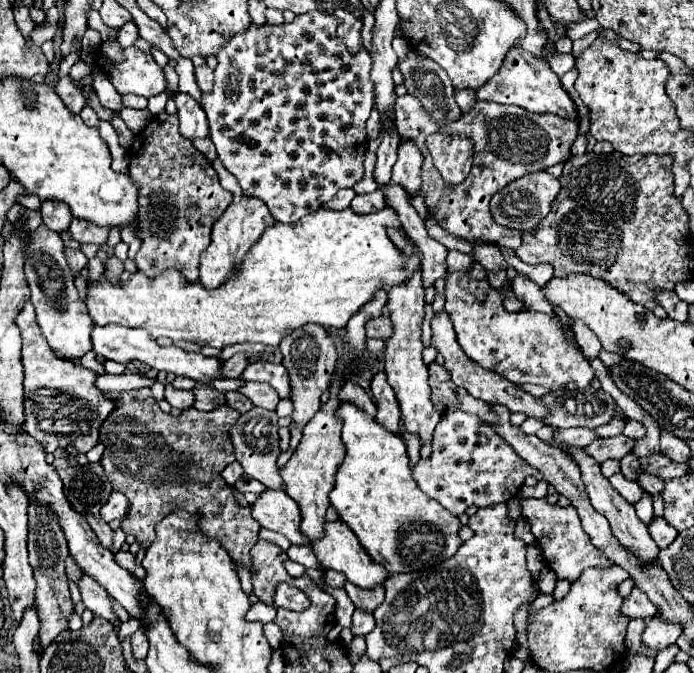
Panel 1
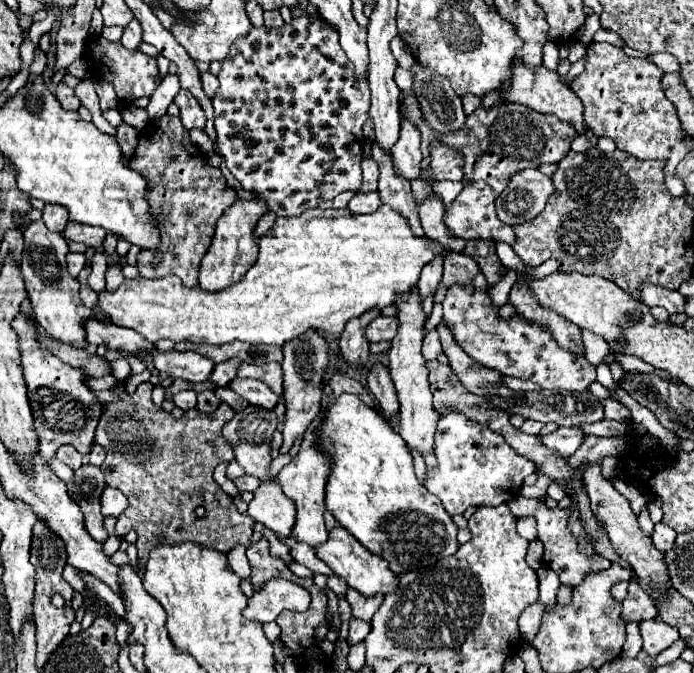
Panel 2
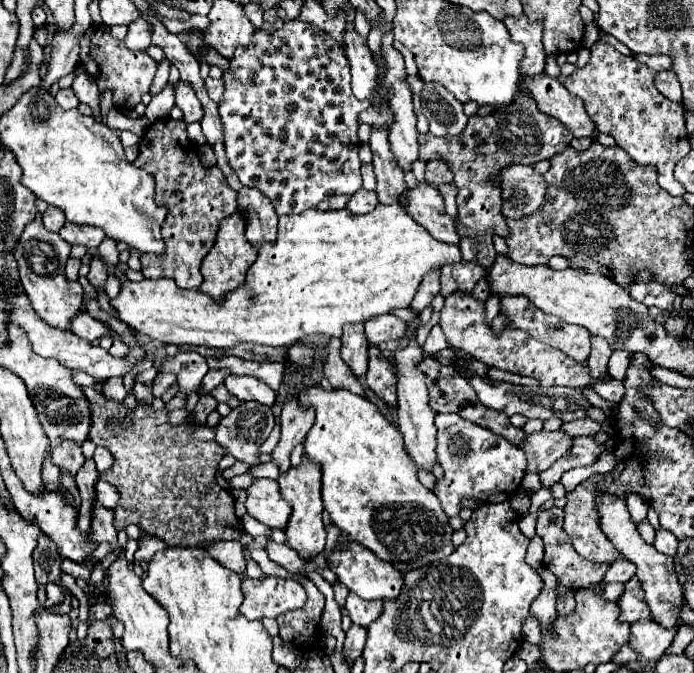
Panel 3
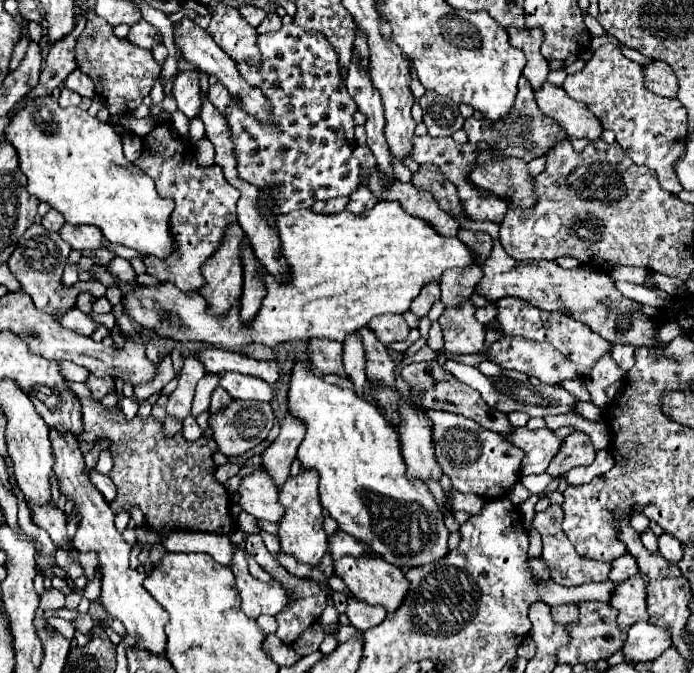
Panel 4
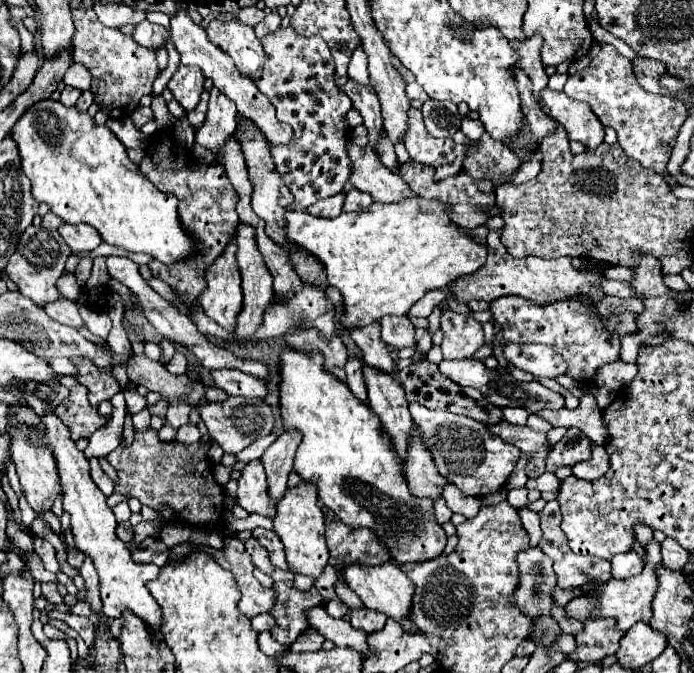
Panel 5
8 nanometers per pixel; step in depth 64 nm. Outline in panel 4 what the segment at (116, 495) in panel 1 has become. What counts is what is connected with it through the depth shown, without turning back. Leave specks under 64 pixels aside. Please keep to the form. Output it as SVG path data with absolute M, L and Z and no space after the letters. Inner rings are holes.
M92 468L90 480L92 480L92 484L98 488L98 492L102 492L102 496L106 498L106 502L112 502L112 500L116 498L114 482L112 482L108 476L104 476L104 474L100 474L96 468Z

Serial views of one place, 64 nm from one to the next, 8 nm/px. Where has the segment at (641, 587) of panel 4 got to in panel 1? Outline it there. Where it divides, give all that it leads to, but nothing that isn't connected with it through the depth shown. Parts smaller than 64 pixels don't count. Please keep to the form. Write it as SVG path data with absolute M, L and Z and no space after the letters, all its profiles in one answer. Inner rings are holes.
M632 588L632 594L622 604L622 614L628 618L650 620L656 616L656 606L648 600L648 596L640 588Z

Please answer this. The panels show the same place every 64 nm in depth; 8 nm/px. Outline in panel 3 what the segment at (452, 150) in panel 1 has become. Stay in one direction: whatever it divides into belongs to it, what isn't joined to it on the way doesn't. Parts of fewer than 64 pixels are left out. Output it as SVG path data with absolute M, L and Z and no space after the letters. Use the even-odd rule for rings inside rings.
M442 160L428 162L424 178L426 178L426 184L432 188L438 188L440 184L452 184L452 172L448 170L448 166Z

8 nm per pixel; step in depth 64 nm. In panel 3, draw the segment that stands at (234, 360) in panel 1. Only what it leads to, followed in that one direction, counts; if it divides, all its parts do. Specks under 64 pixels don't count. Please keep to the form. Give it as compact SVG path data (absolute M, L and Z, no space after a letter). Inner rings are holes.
M210 370L210 372L202 378L202 384L200 384L198 394L200 394L200 392L210 394L210 390L214 390L218 384L222 384L222 382L224 382L224 378L226 378L228 374L230 374L228 370Z

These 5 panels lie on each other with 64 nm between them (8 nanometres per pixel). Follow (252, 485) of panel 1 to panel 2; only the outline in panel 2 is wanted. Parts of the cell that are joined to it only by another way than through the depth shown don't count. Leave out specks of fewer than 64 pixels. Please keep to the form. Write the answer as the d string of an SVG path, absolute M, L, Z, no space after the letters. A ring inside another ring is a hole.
M244 474L244 476L240 476L240 478L236 478L234 480L234 484L236 484L236 488L238 490L256 490L256 486L260 484L260 480L256 480L254 476L248 476L248 474Z

